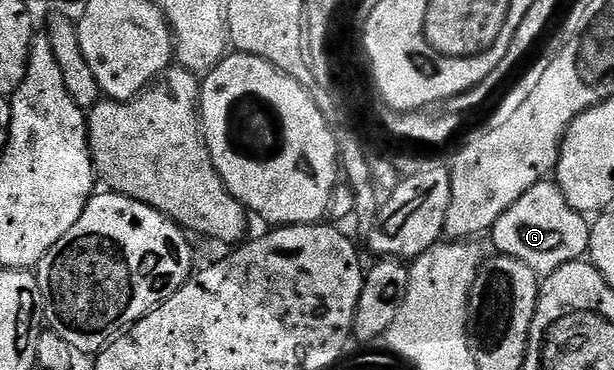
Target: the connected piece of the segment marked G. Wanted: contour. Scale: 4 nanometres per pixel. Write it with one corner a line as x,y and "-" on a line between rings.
547,178
532,190
525,192
521,198
494,223
492,237
499,253
511,256
524,266
528,266
539,277
545,278
550,273
560,270
560,266
583,259
590,246
591,225
586,224
587,217
568,206
568,198
558,188
553,179

